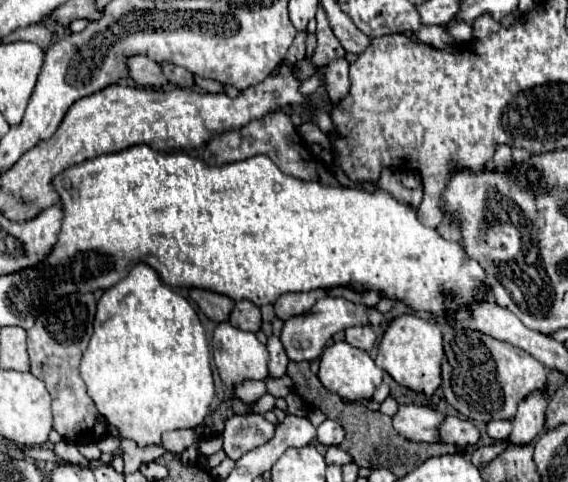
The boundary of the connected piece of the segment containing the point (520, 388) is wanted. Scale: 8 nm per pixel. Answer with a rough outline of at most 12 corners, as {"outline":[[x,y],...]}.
{"outline":[[444,328],[452,408],[512,420],[548,382],[528,352],[478,330]]}

